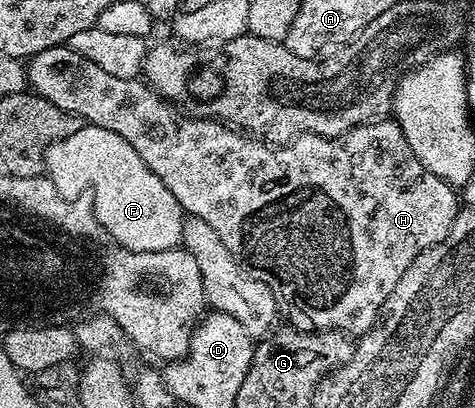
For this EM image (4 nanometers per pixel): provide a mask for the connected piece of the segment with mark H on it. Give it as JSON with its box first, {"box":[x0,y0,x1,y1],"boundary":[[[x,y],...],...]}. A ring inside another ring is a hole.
{"box":[26,46,458,336],"boundary":[[[55,46],[54,48],[46,48],[46,52],[38,52],[34,57],[27,59],[26,62],[26,82],[35,93],[41,94],[46,100],[50,100],[50,104],[58,104],[58,108],[63,108],[65,112],[74,112],[74,116],[82,116],[85,123],[89,126],[97,126],[98,128],[106,128],[106,132],[114,132],[114,136],[122,136],[122,140],[126,140],[126,144],[130,144],[134,148],[134,152],[138,152],[138,156],[142,156],[142,160],[150,168],[150,172],[154,172],[154,176],[158,176],[158,180],[162,180],[162,184],[166,184],[166,188],[170,188],[170,192],[178,200],[178,204],[184,209],[185,215],[198,217],[199,220],[204,220],[217,232],[218,237],[225,244],[229,252],[233,254],[234,260],[246,272],[256,280],[262,281],[267,288],[273,292],[276,297],[279,309],[282,311],[283,317],[289,318],[291,325],[298,330],[316,331],[321,330],[339,330],[340,333],[349,336],[363,336],[376,325],[378,319],[381,317],[382,311],[387,307],[389,298],[392,297],[394,288],[398,288],[398,284],[402,280],[404,273],[410,268],[410,264],[414,264],[414,260],[418,255],[423,254],[425,250],[430,249],[431,246],[436,246],[442,240],[446,240],[446,236],[450,232],[450,228],[454,224],[456,215],[458,213],[458,194],[452,185],[446,180],[442,180],[438,176],[434,176],[434,172],[430,172],[430,168],[426,168],[422,164],[422,160],[418,160],[418,156],[414,156],[414,152],[410,148],[410,144],[406,144],[406,136],[402,132],[402,128],[394,120],[381,120],[378,122],[367,122],[361,126],[350,128],[346,132],[342,132],[333,138],[326,136],[318,136],[317,134],[303,134],[298,136],[290,143],[281,145],[277,148],[275,145],[261,142],[233,127],[225,126],[222,122],[214,122],[210,118],[194,118],[184,113],[178,106],[172,105],[164,98],[160,97],[147,82],[141,80],[139,77],[135,78],[119,78],[118,76],[110,76],[110,72],[98,68],[98,64],[94,64],[94,60],[86,60],[86,56],[78,56],[78,52],[74,52],[67,46]]]}

